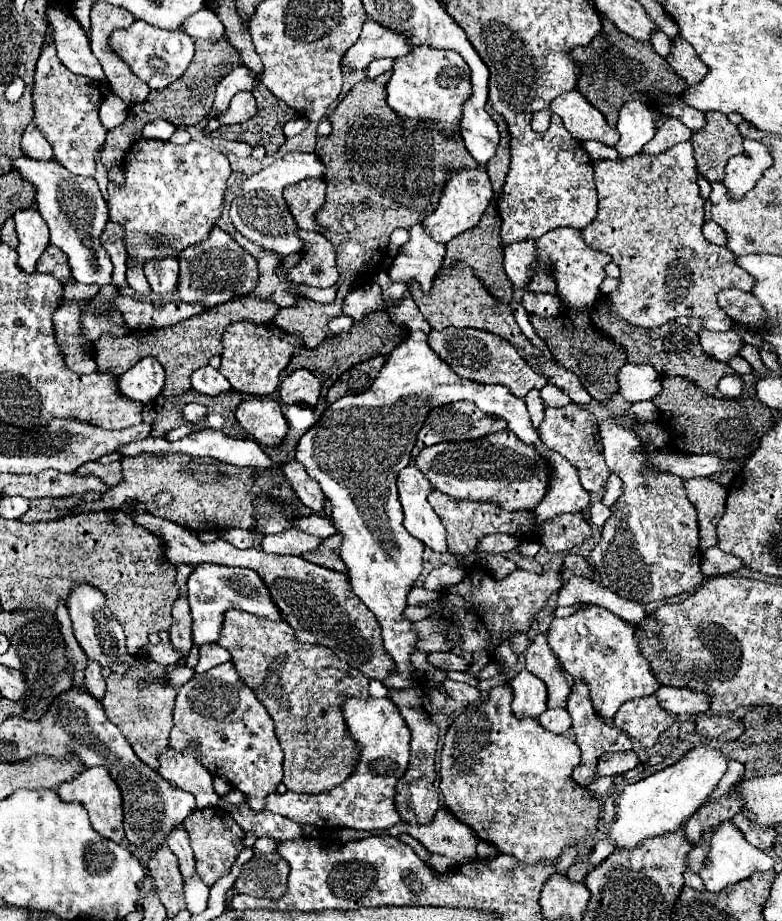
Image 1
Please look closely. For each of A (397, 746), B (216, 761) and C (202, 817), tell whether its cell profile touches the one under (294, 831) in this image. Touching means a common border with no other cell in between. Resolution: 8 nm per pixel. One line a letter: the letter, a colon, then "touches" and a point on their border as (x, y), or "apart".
A: touches (282, 816)
B: touches (254, 810)
C: touches (235, 821)

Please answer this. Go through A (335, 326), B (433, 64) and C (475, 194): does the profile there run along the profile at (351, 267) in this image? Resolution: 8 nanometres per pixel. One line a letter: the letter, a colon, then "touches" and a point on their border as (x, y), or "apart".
A: touches (329, 320)
B: touches (411, 117)
C: touches (443, 187)

